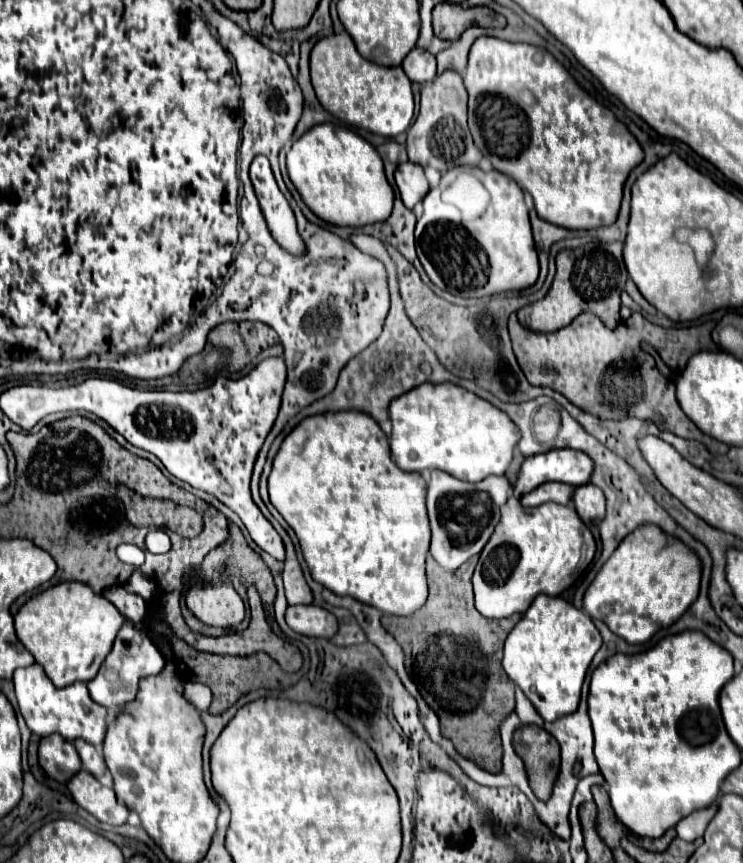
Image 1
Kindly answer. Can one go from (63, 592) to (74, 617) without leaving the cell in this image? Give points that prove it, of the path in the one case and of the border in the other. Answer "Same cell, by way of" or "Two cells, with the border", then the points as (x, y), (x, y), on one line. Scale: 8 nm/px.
Same cell, by way of (76, 615)

